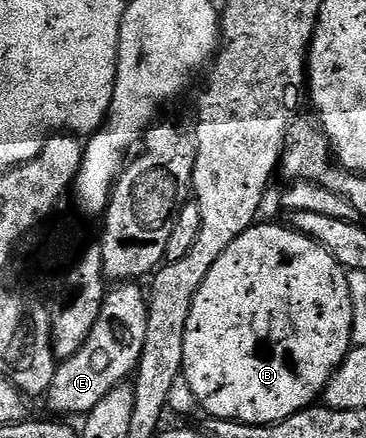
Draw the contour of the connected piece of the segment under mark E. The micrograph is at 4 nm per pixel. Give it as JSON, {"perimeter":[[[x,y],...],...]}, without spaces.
{"perimeter":[[[119,283],[108,292],[103,301],[103,310],[101,315],[97,315],[97,323],[93,323],[93,331],[89,331],[89,339],[72,357],[66,358],[56,368],[53,375],[53,383],[49,391],[45,394],[45,402],[55,413],[60,413],[60,418],[71,419],[74,413],[86,415],[113,391],[113,387],[124,384],[134,374],[135,369],[139,366],[141,351],[145,347],[145,327],[147,326],[147,297],[139,290],[140,286],[135,283]]]}

